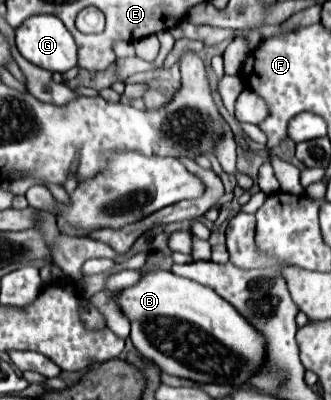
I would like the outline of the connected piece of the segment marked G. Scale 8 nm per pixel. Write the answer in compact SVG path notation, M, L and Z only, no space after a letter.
M32 16L20 28L16 28L16 46L20 54L50 72L66 72L76 66L76 42L66 26L56 16Z

